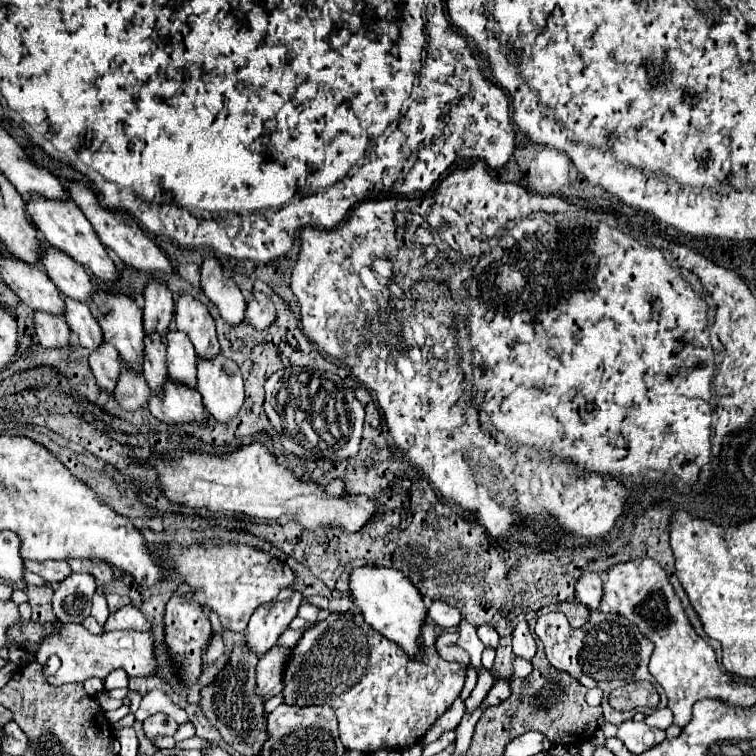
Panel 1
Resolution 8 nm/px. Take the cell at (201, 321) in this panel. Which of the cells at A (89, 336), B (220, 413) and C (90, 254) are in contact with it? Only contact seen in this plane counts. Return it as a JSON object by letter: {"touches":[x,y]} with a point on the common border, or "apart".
{"A":"apart","B":{"touches":[208,358]},"C":"apart"}

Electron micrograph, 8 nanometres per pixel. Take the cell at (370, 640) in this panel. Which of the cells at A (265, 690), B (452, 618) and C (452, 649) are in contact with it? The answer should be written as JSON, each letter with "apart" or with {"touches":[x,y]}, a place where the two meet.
{"A":{"touches":[285,669]},"B":{"touches":[437,625]},"C":{"touches":[443,657]}}

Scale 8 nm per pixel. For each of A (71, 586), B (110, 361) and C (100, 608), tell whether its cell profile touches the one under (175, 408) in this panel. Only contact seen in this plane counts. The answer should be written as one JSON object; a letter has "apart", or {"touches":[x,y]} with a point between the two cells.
{"A":"apart","B":"apart","C":"apart"}

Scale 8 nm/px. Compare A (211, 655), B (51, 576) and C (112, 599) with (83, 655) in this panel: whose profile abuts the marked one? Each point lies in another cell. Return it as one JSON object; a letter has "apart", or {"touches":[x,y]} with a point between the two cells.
{"A":"apart","B":"apart","C":"apart"}

